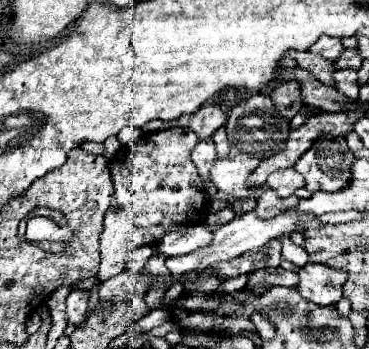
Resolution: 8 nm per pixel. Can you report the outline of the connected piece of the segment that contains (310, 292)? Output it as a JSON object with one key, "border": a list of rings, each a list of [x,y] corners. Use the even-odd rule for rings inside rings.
{"border":[[[306,263],[304,267],[298,267],[298,285],[296,291],[316,303],[316,305],[334,305],[342,297],[342,283],[346,281],[344,271],[332,271],[326,265]]]}

